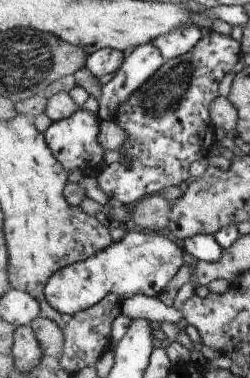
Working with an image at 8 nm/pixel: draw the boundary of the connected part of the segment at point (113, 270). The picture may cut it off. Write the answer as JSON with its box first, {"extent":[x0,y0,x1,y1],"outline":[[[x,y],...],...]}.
{"extent":[46,226,185,315],"outline":[[[133,226],[125,227],[125,232],[120,241],[113,241],[104,251],[57,271],[48,280],[46,296],[53,308],[74,315],[100,303],[108,294],[115,293],[124,300],[137,294],[157,297],[165,290],[185,262],[183,250],[159,234],[143,234]]]}

